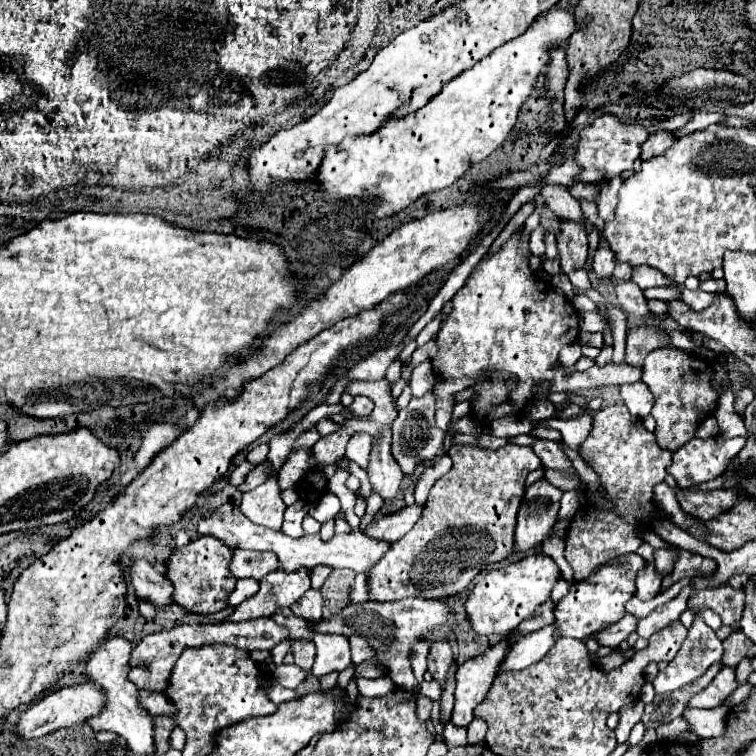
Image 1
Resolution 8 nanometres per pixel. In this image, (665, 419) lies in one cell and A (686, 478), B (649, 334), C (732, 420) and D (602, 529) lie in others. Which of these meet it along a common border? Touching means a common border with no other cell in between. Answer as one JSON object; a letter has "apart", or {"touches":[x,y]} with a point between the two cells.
{"A":{"touches":[684,444]},"B":{"touches":[654,350]},"C":{"touches":[716,405]},"D":{"touches":[658,444]}}

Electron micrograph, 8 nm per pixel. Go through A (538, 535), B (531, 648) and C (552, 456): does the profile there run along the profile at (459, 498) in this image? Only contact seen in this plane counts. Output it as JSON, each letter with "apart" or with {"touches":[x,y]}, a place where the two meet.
{"A":{"touches":[516,520]},"B":"apart","C":{"touches":[536,455]}}

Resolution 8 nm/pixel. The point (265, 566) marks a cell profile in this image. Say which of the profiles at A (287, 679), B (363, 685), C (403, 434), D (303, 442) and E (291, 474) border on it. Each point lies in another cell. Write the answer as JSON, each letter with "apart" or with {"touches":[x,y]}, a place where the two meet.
{"A":"apart","B":"apart","C":"apart","D":"apart","E":"apart"}

